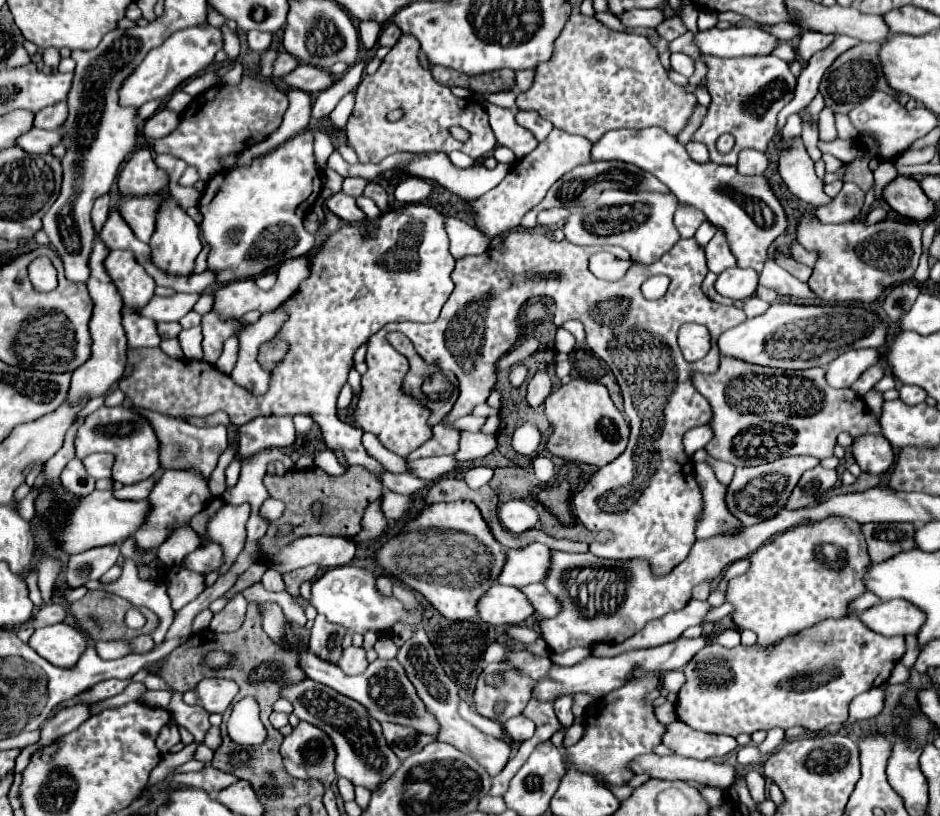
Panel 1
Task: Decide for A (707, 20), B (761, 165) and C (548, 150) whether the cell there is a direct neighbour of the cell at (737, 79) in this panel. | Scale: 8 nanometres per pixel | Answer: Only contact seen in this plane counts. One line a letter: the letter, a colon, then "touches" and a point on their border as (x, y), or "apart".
A: apart
B: touches (745, 149)
C: apart

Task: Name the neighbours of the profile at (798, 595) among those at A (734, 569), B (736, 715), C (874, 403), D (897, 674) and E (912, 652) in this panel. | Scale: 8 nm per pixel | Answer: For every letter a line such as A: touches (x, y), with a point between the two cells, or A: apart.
A: touches (744, 572)
B: touches (800, 630)
C: apart
D: apart
E: apart

